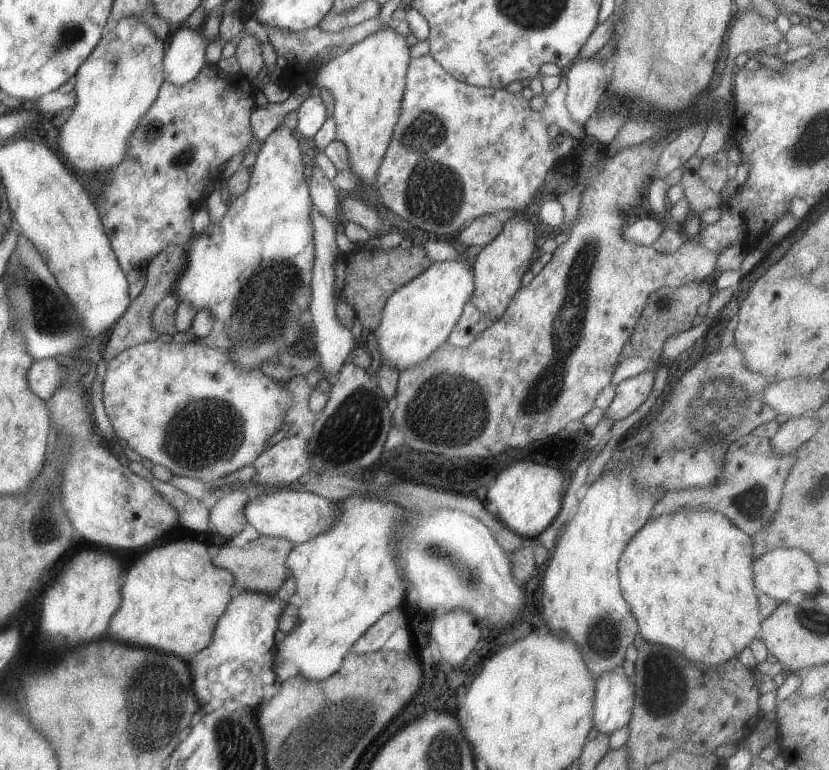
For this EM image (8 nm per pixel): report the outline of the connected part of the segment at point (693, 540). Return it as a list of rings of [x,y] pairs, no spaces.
[[[678,509],[647,520],[630,539],[619,558],[622,594],[639,624],[639,636],[678,651],[709,667],[738,656],[756,638],[763,619],[754,592],[753,540],[722,513],[710,509]]]

